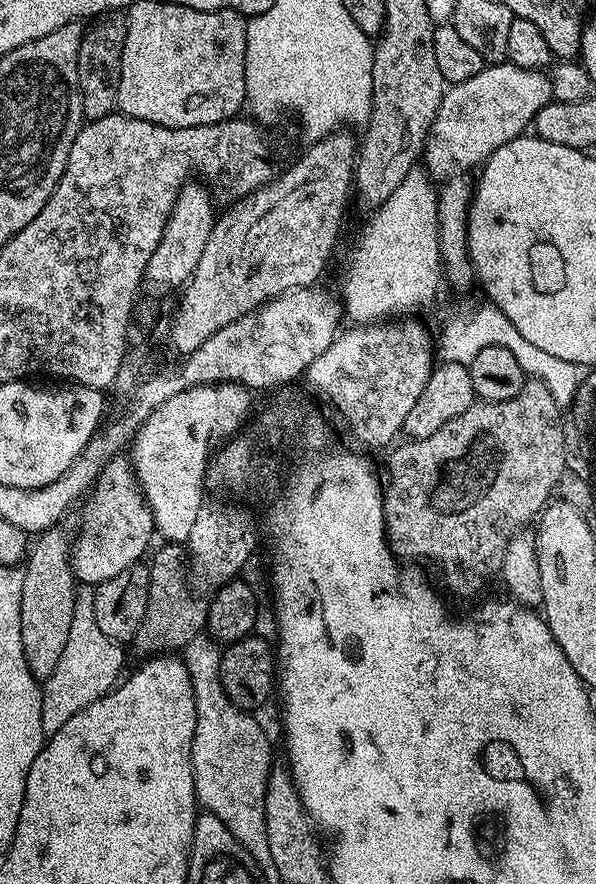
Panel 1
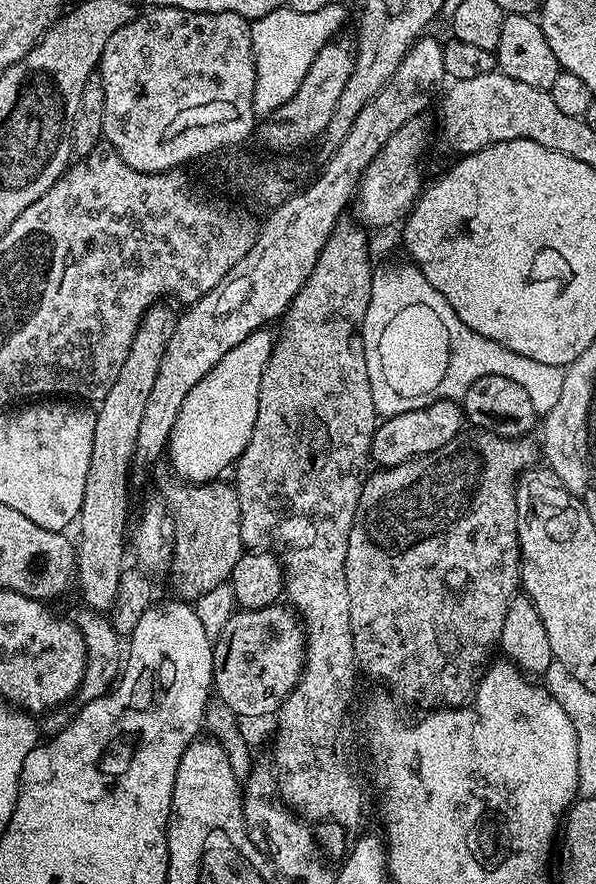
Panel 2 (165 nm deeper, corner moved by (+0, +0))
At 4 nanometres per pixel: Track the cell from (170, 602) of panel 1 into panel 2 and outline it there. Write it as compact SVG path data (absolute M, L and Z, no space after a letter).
M163 467L156 472L156 488L170 517L170 577L176 587L175 595L195 602L206 590L229 583L238 558L246 551L240 525L240 495L231 483L189 482L181 480L171 467Z

